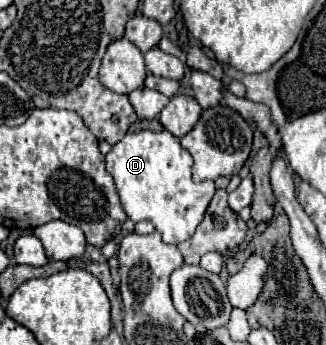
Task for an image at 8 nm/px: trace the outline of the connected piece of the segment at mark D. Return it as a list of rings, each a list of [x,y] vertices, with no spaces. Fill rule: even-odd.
[[[167,130],[133,132],[119,140],[105,156],[105,160],[107,172],[113,176],[117,192],[121,196],[121,204],[133,222],[149,218],[161,232],[165,244],[179,244],[193,236],[215,194],[215,184],[211,180],[193,182],[193,158],[179,144],[179,138],[175,138]]]

